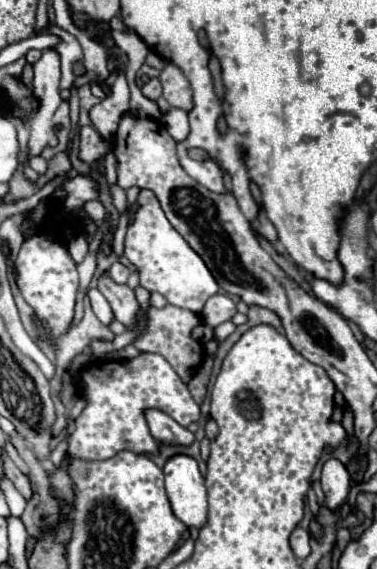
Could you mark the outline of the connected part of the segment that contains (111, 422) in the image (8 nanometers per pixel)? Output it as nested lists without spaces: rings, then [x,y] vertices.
[[[141,354],[133,360],[91,364],[81,372],[79,386],[87,398],[87,408],[77,418],[77,428],[69,438],[69,454],[79,460],[107,460],[121,450],[157,454],[157,442],[145,426],[145,408],[159,408],[181,426],[199,420],[199,404],[161,354]]]

